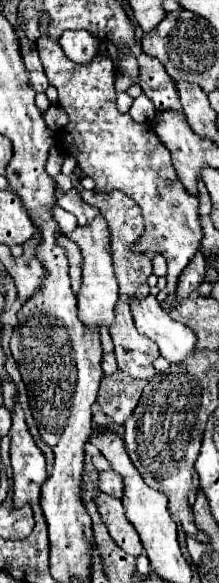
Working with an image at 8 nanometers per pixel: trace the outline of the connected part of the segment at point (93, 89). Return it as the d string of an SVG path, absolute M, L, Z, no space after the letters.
M41 36L37 40L37 52L43 62L45 74L49 78L49 84L53 84L59 92L59 106L69 114L69 124L59 132L59 144L65 154L71 154L77 158L77 166L95 180L95 192L107 192L107 190L121 190L129 198L133 198L139 208L143 210L145 218L145 234L141 236L141 244L133 244L133 250L139 252L139 248L149 248L151 252L159 252L165 256L169 272L167 272L167 290L169 296L175 298L175 288L177 288L177 278L183 272L183 268L189 264L197 248L201 246L201 226L199 226L199 214L197 214L197 204L199 200L183 188L179 182L171 161L169 152L165 152L165 146L157 138L151 126L135 122L129 114L121 114L115 104L115 66L109 58L97 56L91 64L75 64L71 62L65 52L61 50L59 42L49 40L47 36Z

